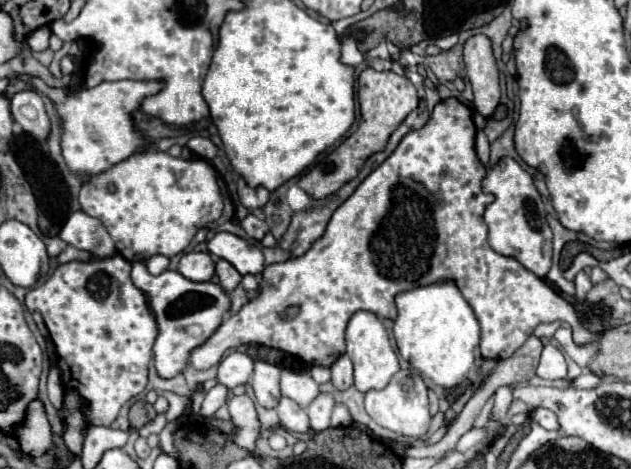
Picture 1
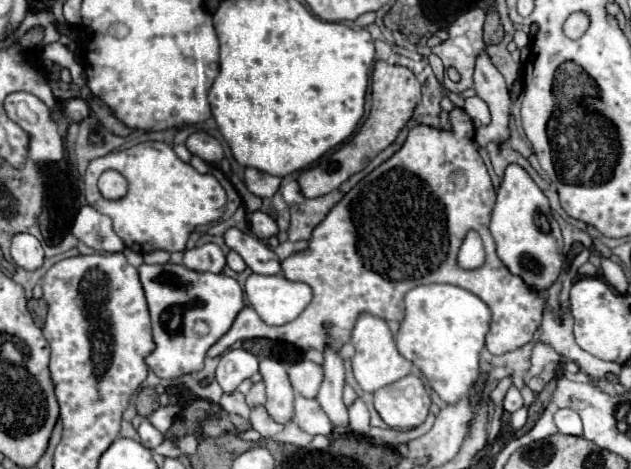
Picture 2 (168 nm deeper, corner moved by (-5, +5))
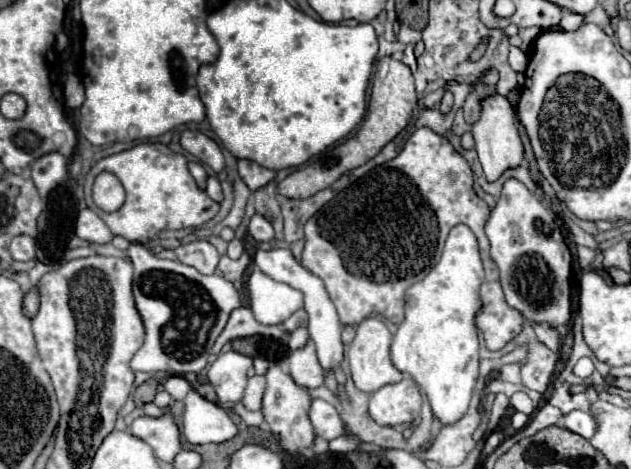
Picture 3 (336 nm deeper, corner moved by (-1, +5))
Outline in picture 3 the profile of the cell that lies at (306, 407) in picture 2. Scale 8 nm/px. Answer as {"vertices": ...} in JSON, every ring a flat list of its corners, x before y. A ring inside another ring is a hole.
{"vertices":[[314,399,312,409,310,409,310,421,314,425,316,435,324,437,328,441,344,435,344,431,346,431,346,423,338,415,338,411,322,399]]}

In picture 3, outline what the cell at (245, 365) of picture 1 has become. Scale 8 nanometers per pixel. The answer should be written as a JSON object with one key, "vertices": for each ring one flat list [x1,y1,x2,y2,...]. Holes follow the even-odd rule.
{"vertices":[[236,351,218,355,208,369,208,381,216,389,220,403,238,403,244,397,250,367,252,359,248,355]]}

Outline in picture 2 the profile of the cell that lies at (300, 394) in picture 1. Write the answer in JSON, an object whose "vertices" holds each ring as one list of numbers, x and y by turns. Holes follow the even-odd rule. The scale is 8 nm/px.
{"vertices":[[300,361,288,369,288,377,298,395,316,397,320,385,322,385,324,371,320,365,312,363,312,361]]}

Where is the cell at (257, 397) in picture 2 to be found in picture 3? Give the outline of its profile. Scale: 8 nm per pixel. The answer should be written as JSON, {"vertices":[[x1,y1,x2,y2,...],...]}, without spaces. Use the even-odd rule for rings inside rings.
{"vertices":[[254,375,248,379,248,387,242,399,242,405,250,411,260,411,262,405,262,395,264,395,264,387,266,387,266,377,262,375]]}

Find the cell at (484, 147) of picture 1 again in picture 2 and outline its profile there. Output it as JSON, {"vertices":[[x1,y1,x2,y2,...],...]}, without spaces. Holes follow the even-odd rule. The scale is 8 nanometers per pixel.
{"vertices":[[482,51,476,57,474,67,474,91,486,101,492,113,492,123,488,127,476,128,476,142,486,146,491,141,508,139,508,119,510,119,510,95,502,73,494,67,490,57]]}

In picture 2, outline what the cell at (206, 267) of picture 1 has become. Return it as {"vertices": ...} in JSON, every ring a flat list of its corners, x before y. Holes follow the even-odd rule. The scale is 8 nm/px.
{"vertices":[[206,243,202,247,184,251,184,265,198,273,222,273,226,257,218,245]]}

